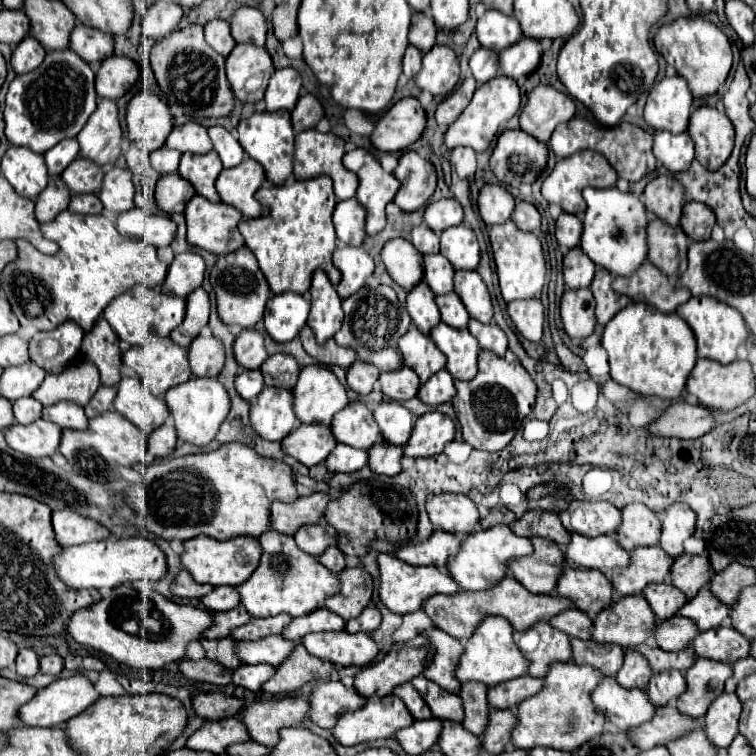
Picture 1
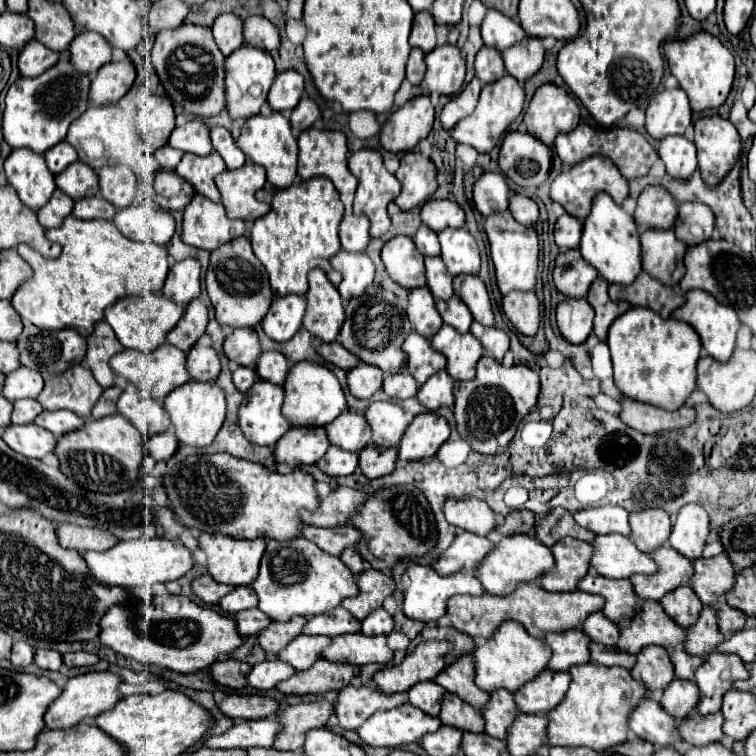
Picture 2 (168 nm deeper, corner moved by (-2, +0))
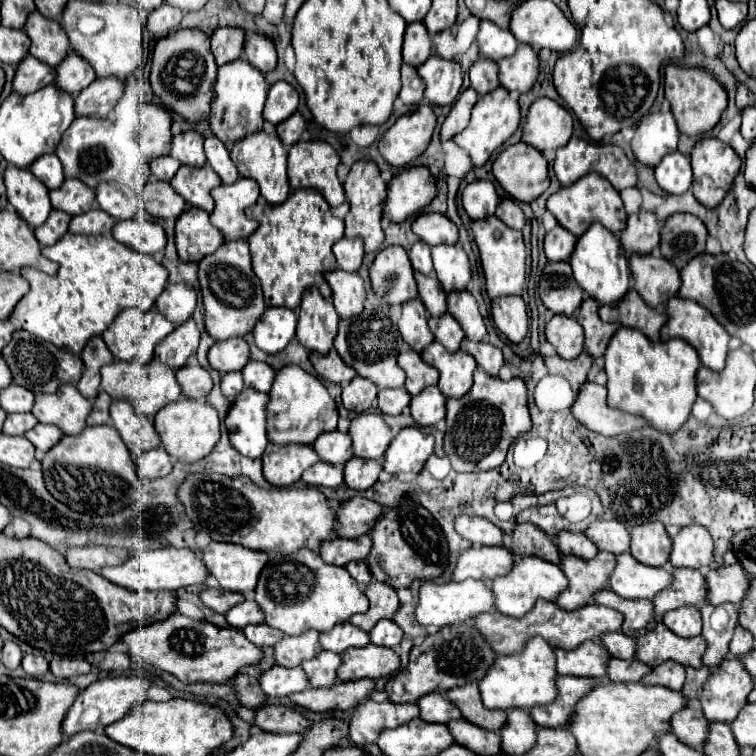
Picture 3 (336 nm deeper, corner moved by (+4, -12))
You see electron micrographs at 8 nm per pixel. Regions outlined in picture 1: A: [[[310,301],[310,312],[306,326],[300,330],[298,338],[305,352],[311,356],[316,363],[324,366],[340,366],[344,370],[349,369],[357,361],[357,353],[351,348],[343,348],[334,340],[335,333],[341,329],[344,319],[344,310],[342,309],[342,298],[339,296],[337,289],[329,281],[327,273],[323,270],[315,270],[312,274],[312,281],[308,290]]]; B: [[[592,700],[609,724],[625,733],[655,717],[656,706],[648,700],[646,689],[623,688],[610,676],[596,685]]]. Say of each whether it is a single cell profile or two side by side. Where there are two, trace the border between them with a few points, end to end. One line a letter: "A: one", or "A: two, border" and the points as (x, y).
A: two, border (306, 324), (319, 343), (323, 343), (330, 337), (333, 338)
B: one

